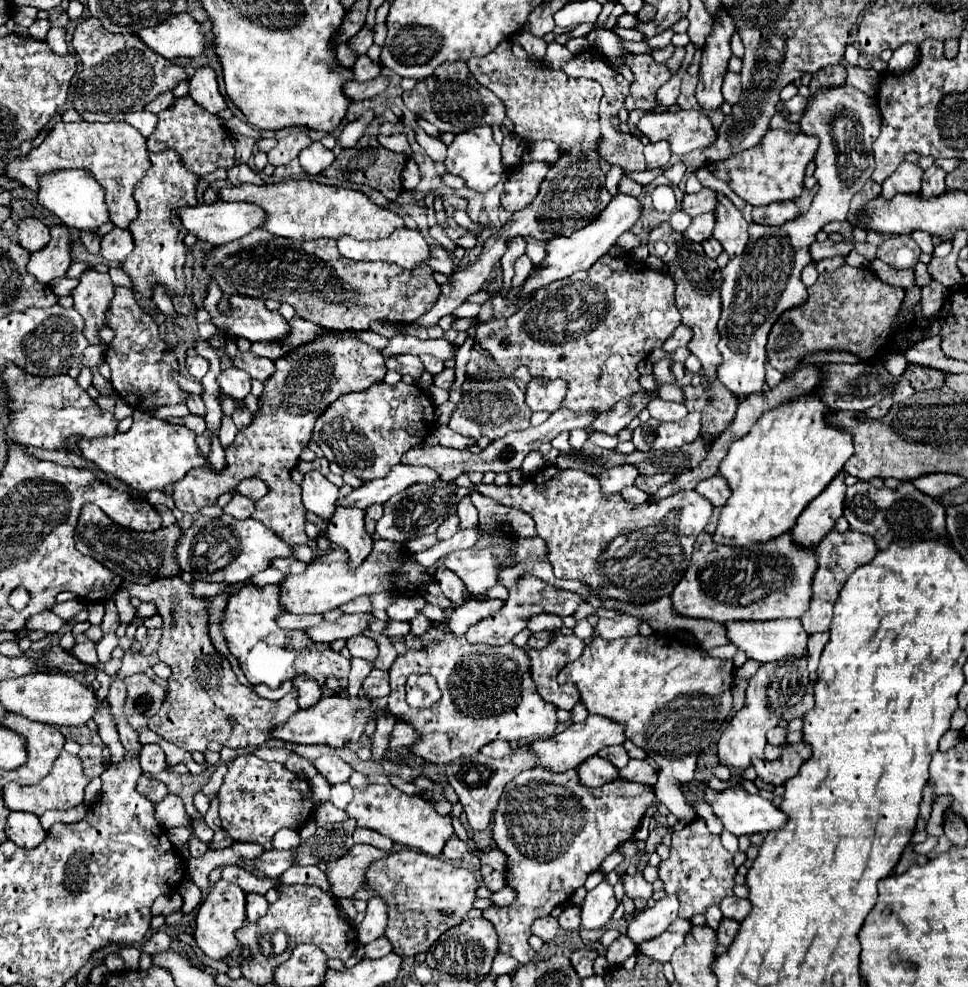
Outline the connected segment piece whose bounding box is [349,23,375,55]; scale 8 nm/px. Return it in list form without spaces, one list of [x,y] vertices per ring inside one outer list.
[[[365,23],[365,25],[359,29],[359,33],[349,39],[349,45],[357,51],[357,55],[363,55],[363,53],[367,53],[367,49],[371,47],[373,35],[375,35],[375,29],[371,29],[371,27]]]

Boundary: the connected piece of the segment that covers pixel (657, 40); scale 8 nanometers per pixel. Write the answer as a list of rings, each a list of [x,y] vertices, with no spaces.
[[[668,29],[663,33],[660,33],[652,38],[645,39],[645,43],[647,43],[651,48],[653,47],[665,47],[671,43],[671,39],[674,35],[674,31],[672,29]]]

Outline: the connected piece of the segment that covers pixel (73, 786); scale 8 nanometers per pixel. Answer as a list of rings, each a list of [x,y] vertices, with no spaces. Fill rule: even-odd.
[[[61,751],[61,755],[57,757],[51,773],[39,781],[37,785],[17,785],[17,783],[9,783],[3,787],[3,799],[5,805],[11,811],[27,811],[27,813],[35,813],[35,815],[43,815],[49,809],[71,809],[83,803],[83,795],[85,795],[85,787],[89,785],[89,777],[83,773],[83,763],[77,755],[69,755],[67,751]]]

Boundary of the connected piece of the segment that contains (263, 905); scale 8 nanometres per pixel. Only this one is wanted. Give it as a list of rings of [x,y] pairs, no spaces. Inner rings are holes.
[[[247,893],[247,921],[257,921],[259,917],[263,917],[267,913],[267,899],[265,895],[255,895],[255,893]]]

